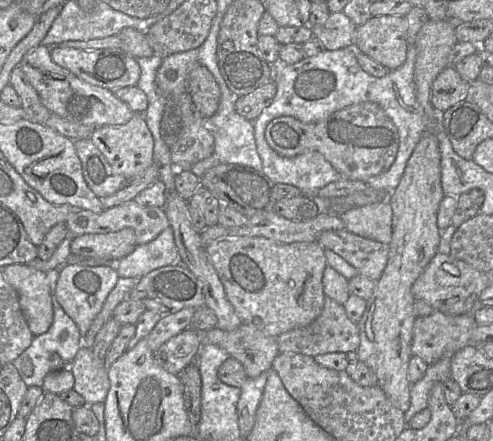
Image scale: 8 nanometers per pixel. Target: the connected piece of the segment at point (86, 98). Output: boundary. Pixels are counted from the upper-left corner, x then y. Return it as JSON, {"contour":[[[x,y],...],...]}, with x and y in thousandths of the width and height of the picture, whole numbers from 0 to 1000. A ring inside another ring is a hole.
{"contour":[[[91,102],[75,104],[49,125],[39,147],[99,252],[142,277],[183,288],[243,286],[266,272],[274,254],[235,220],[231,209],[185,193],[108,141],[101,111]]]}

